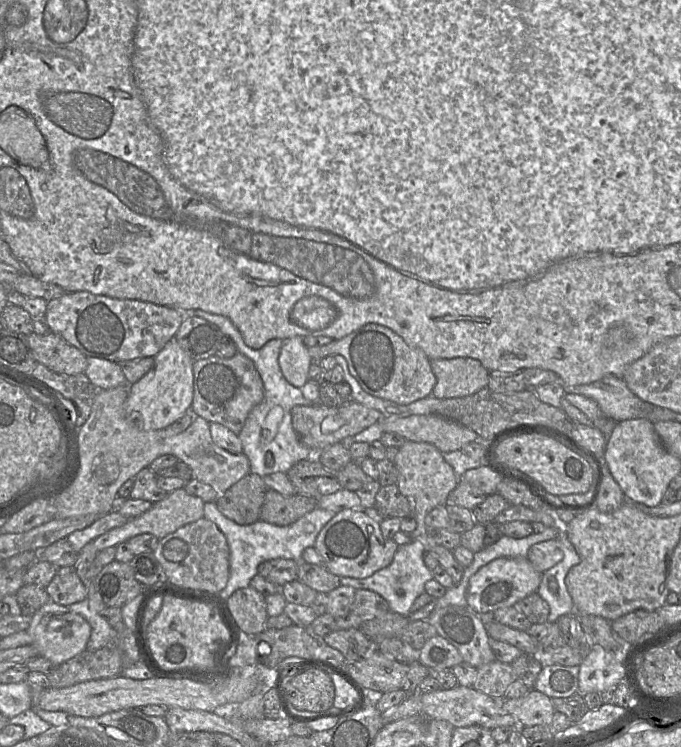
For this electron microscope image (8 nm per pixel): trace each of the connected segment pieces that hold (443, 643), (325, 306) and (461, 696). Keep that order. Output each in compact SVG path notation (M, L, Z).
M436 634L428 639L420 649L419 661L428 668L451 669L460 664L463 658L454 645Z
M320 296L299 299L290 312L290 321L296 325L318 330L328 327L337 318L337 308Z
M458 684L451 689L423 693L421 702L422 713L426 717L448 721L454 727L478 725L491 730L499 726L512 727L517 724L514 716L502 708L501 699L495 699L473 687Z

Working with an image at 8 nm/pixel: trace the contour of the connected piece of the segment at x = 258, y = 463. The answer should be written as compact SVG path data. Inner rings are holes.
M201 309L184 311L184 313L189 316L201 317L217 325L235 343L237 352L253 361L261 377L264 397L262 401L250 411L238 434L242 443L242 453L249 460L250 472L261 477L277 472L287 474L291 467L297 462L313 458L316 452L298 440L291 422L291 409L294 406L310 405L313 404L313 402L304 397L300 388L291 385L281 372L278 358L283 340L273 338L266 342L261 348L253 349L245 343L241 333L229 318Z

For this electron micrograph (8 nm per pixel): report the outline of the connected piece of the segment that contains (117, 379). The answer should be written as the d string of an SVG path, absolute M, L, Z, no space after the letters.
M88 357L85 375L97 389L111 389L128 384L120 367L114 361L98 357Z

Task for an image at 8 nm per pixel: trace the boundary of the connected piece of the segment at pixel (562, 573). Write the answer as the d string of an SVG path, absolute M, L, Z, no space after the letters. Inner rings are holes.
M564 528L559 540L563 544L563 559L542 574L538 594L549 604L548 622L557 622L562 615L574 613L574 603L568 592L565 578L568 571L580 562L575 547L567 538Z

